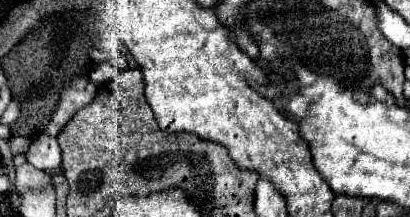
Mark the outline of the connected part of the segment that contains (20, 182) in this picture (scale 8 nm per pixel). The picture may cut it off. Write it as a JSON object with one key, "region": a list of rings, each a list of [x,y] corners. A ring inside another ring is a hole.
{"region":[[[22,163],[16,167],[16,191],[24,193],[26,189],[40,189],[50,185],[50,175],[32,167],[30,163]]]}

